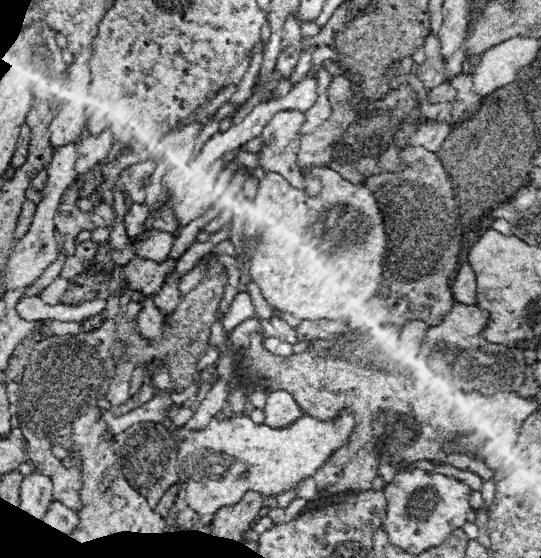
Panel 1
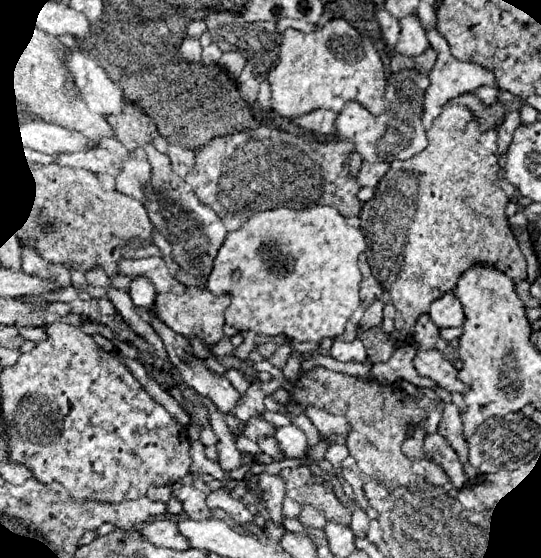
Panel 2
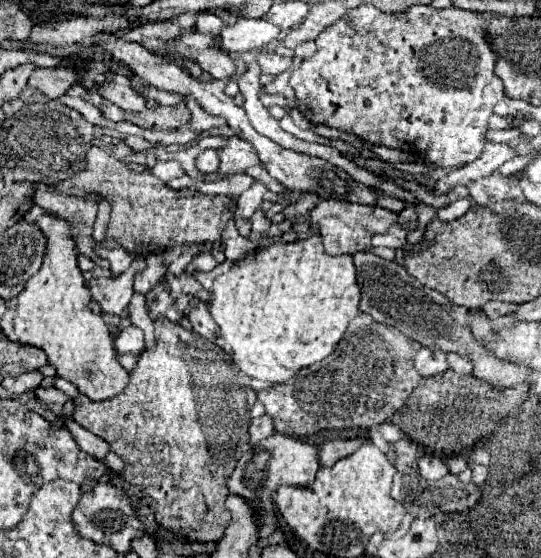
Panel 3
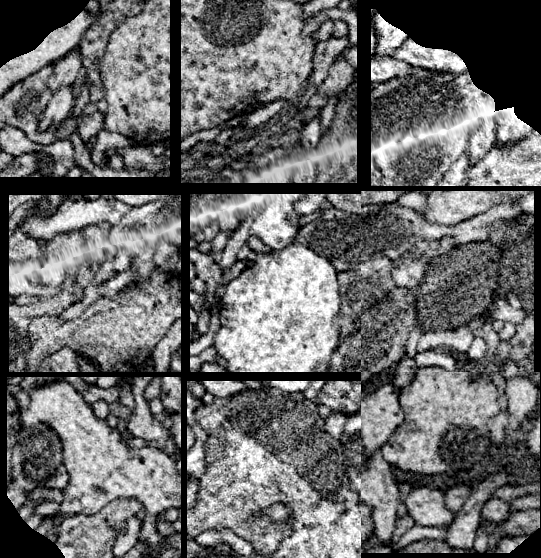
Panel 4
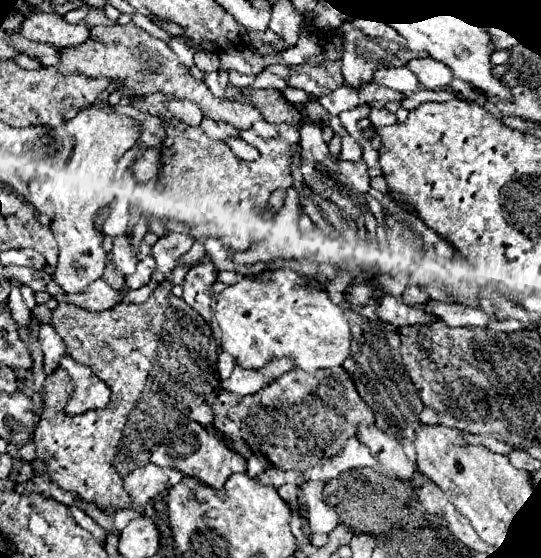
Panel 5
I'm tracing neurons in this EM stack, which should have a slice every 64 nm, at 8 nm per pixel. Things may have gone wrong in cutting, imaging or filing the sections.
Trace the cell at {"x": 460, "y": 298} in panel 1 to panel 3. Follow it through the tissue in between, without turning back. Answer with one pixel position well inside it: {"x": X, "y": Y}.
{"x": 338, "y": 449}

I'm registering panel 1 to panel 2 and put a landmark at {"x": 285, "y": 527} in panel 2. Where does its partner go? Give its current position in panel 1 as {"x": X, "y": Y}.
{"x": 69, "y": 235}

